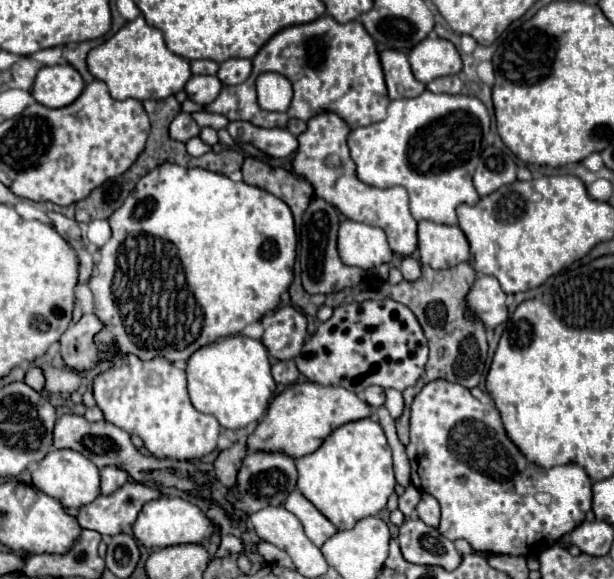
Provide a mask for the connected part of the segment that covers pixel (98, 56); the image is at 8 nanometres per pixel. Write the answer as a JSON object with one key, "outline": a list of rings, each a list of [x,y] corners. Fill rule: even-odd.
{"outline":[[[144,16],[128,22],[110,40],[92,48],[92,52],[88,52],[88,70],[94,78],[106,82],[112,98],[116,100],[168,98],[180,92],[186,80],[192,76],[190,62],[182,56],[172,54],[164,44],[162,32],[148,26]]]}

